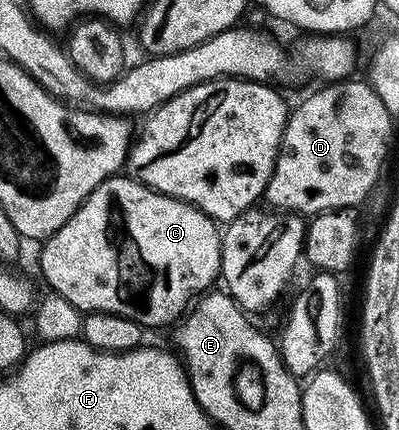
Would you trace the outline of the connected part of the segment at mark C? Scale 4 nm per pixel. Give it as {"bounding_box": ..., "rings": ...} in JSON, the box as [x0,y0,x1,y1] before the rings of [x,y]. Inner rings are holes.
{"bounding_box":[39,176,223,328],"rings":[[[112,176],[106,178],[97,188],[93,188],[93,192],[89,192],[89,196],[80,204],[79,209],[73,212],[73,216],[69,216],[69,220],[65,220],[65,224],[61,224],[61,228],[57,228],[57,232],[53,232],[47,237],[43,244],[39,266],[42,281],[47,281],[49,284],[47,286],[52,291],[60,293],[69,304],[75,306],[80,312],[116,314],[117,316],[134,318],[140,326],[150,328],[150,326],[163,326],[166,322],[172,321],[171,323],[174,323],[192,305],[193,300],[198,299],[200,295],[212,289],[220,281],[222,243],[223,235],[220,223],[209,217],[205,212],[198,210],[193,204],[157,192],[146,186],[145,183],[138,182],[136,178]]]}

